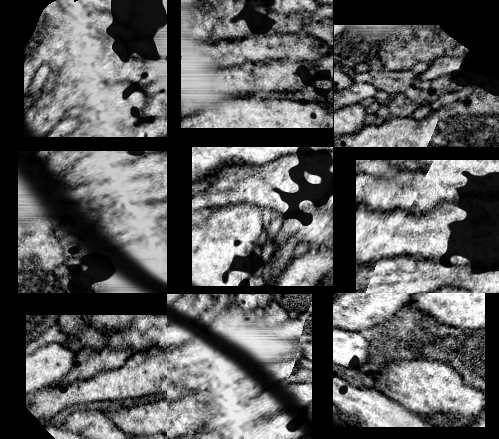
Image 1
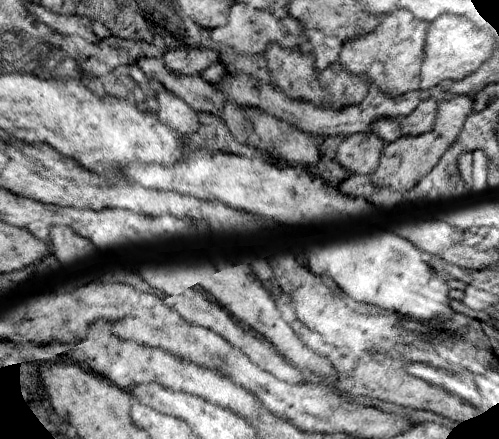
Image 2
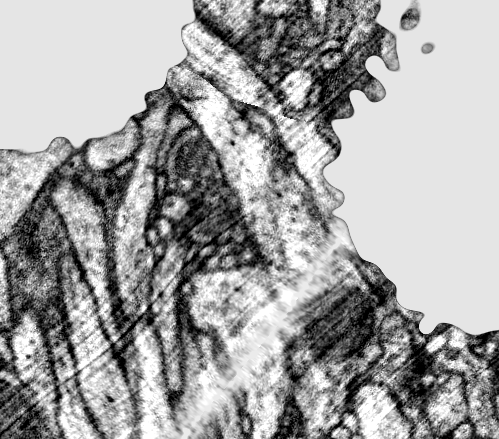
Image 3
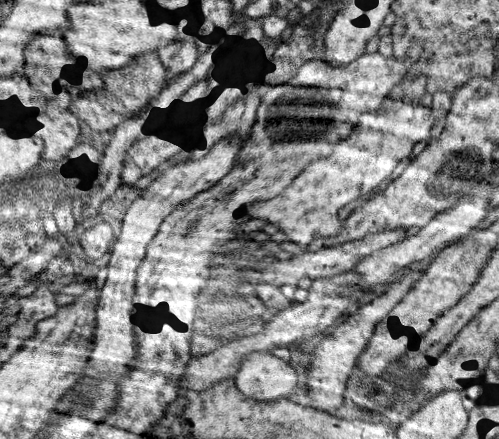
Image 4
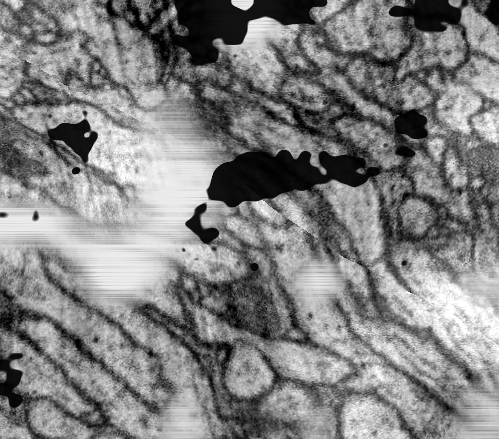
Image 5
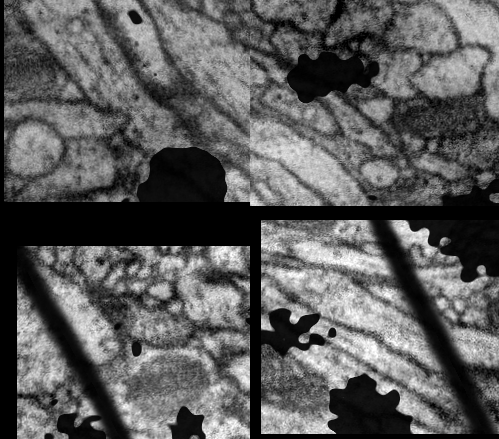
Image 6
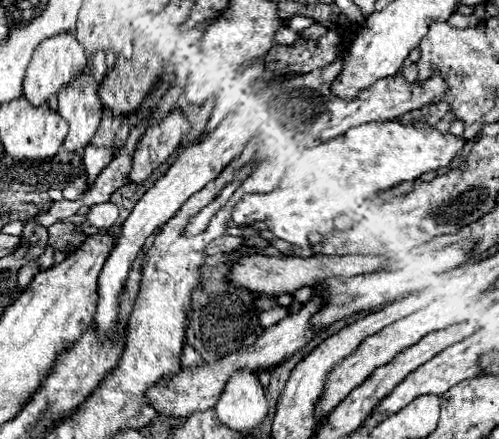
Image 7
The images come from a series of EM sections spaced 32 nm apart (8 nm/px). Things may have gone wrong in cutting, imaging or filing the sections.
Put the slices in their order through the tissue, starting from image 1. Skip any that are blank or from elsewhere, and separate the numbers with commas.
1, 2, 5, 7, 6, 4, 3

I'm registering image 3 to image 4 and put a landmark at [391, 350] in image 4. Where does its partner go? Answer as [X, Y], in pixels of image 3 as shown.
[67, 291]

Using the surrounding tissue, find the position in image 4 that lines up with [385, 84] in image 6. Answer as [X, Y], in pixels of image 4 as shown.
[65, 136]

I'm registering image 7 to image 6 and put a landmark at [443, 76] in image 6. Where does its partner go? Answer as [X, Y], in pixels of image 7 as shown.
[38, 134]

